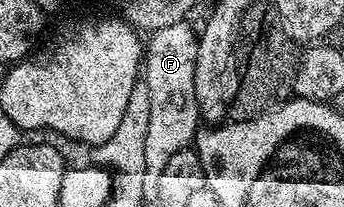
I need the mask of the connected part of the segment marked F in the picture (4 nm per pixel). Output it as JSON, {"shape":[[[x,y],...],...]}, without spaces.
{"shape":[[[184,21],[164,26],[161,30],[152,32],[145,43],[142,82],[150,95],[145,157],[147,175],[152,178],[162,172],[163,167],[170,162],[171,155],[193,143],[200,126],[200,112],[194,94],[194,66],[197,64],[199,37],[195,27],[190,25],[189,21]]]}

